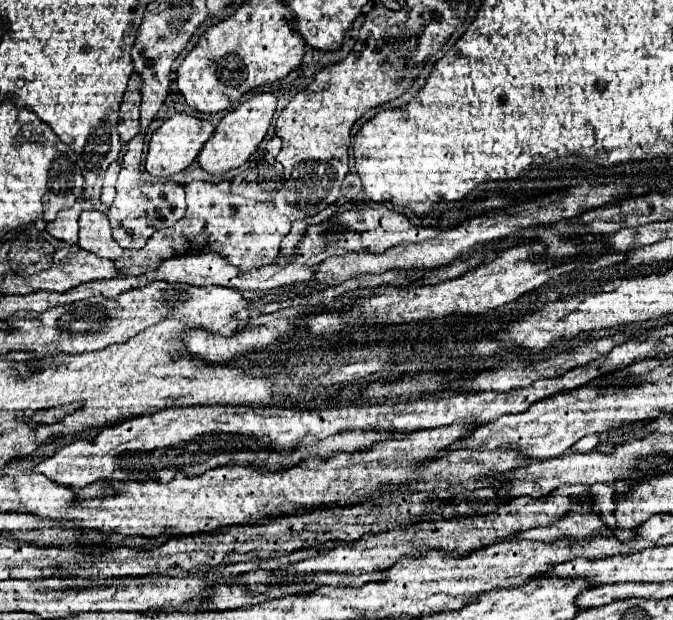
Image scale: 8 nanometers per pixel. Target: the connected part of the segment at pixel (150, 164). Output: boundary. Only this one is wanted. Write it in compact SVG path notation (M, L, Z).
M176 113L174 117L170 117L168 121L164 121L160 125L160 129L152 135L152 141L148 145L148 155L146 155L146 171L152 177L170 177L174 173L184 171L186 167L190 167L198 153L202 151L202 147L206 145L206 141L210 139L210 135L214 133L214 127L208 121L190 117L186 113Z

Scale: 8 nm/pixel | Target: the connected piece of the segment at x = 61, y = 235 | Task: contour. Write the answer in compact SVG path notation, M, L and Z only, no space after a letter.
M80 197L80 201L76 201L76 205L72 209L64 209L64 213L60 213L60 217L56 217L56 221L46 223L46 231L60 241L66 243L78 243L78 217L84 211L86 201L84 197Z

